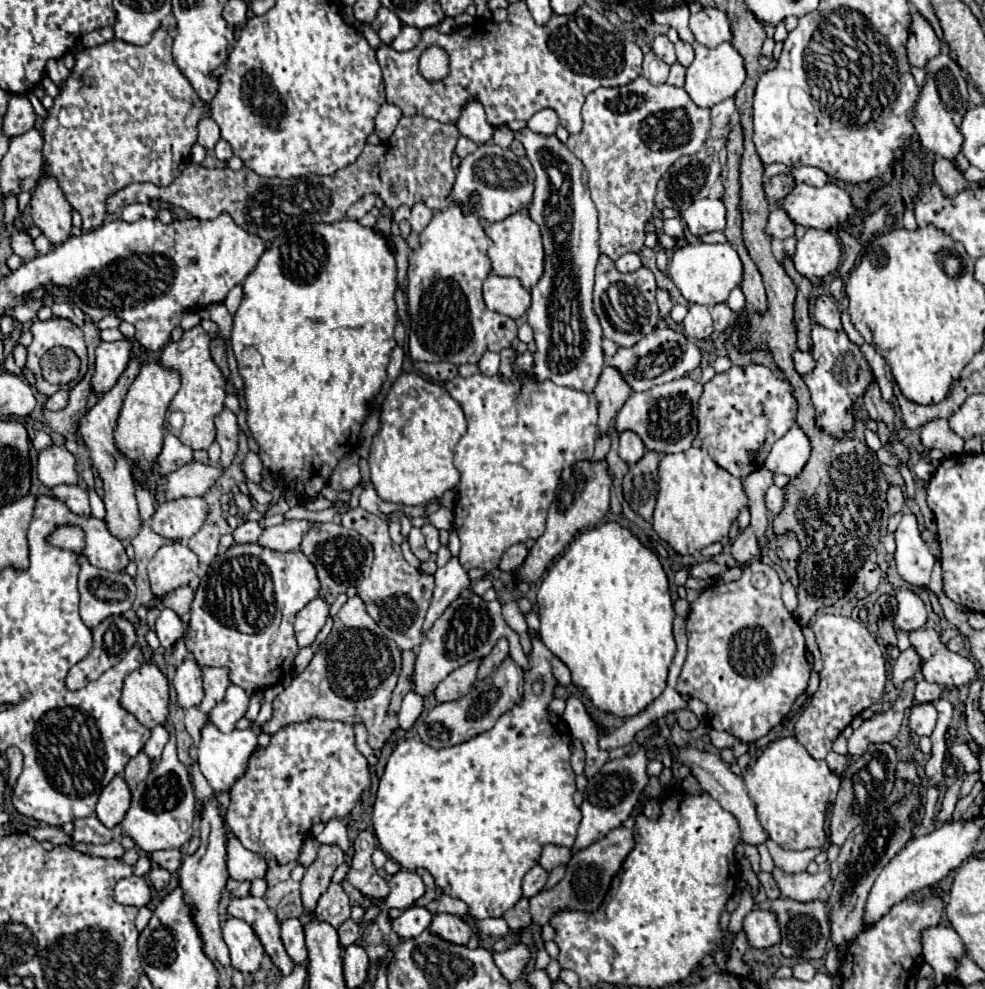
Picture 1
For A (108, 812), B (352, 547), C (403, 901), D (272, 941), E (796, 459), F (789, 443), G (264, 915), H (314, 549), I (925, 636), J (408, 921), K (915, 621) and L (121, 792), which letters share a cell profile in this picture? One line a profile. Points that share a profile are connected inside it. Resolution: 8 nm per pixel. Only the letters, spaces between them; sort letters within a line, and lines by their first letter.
A L
B H
C
D G
E F
I
J
K

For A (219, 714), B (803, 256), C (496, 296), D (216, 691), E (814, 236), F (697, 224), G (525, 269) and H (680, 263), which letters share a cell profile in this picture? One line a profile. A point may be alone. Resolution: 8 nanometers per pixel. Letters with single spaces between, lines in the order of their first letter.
A
B E
C
D
F
G
H

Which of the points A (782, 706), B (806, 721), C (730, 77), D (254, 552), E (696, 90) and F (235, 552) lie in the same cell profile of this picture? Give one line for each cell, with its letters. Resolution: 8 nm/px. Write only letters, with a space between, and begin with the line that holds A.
A
B
C E
D F

